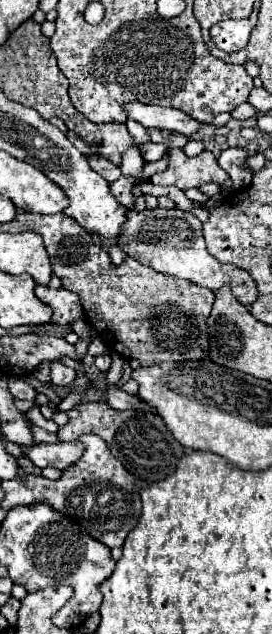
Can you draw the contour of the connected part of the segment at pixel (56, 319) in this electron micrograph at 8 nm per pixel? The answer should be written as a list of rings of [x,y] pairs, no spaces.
[[[37,285],[35,295],[53,309],[53,323],[59,327],[71,327],[75,319],[83,317],[83,307],[79,303],[79,295],[61,287],[61,289],[51,289]]]

